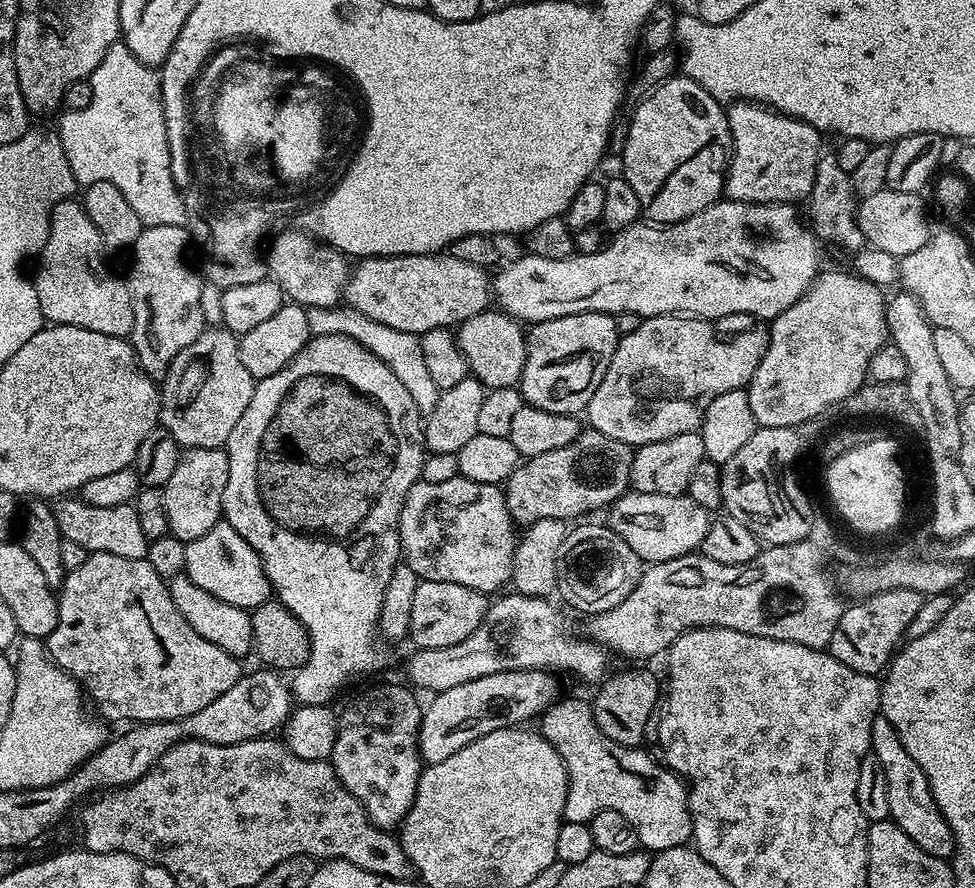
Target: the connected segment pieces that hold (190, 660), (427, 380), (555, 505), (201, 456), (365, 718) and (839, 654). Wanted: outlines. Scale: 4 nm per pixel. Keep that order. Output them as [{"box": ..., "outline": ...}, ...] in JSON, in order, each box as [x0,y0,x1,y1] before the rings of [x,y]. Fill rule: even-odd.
[{"box":[46,552,242,722],"outline":[[[105,552],[88,553],[86,562],[82,562],[82,566],[71,569],[65,575],[64,582],[58,589],[56,605],[58,606],[58,626],[54,626],[52,633],[46,637],[48,654],[52,657],[52,663],[61,672],[72,674],[77,671],[75,669],[76,644],[84,647],[84,660],[92,667],[92,672],[96,675],[96,688],[100,691],[101,698],[104,699],[104,705],[98,709],[98,712],[105,721],[151,722],[153,720],[177,720],[186,718],[190,714],[198,714],[198,710],[202,710],[202,706],[210,706],[210,702],[214,702],[218,694],[226,694],[226,690],[230,690],[230,686],[234,686],[234,682],[238,682],[242,675],[241,661],[237,657],[226,654],[226,650],[218,650],[214,642],[206,642],[206,638],[199,636],[194,626],[190,626],[190,622],[186,622],[186,618],[178,614],[178,606],[174,606],[174,598],[170,598],[165,577],[159,576],[154,566],[148,564],[147,559],[118,558],[118,554],[106,554]]]},{"box":[308,306,442,418],"outline":[[[314,306],[308,309],[308,321],[313,336],[329,336],[330,334],[349,336],[354,338],[354,342],[366,346],[371,352],[377,354],[396,352],[390,356],[391,366],[406,386],[406,390],[410,390],[410,398],[414,398],[414,406],[418,406],[421,417],[427,418],[434,410],[442,390],[438,386],[434,386],[434,378],[430,378],[430,374],[426,371],[426,361],[422,359],[420,336],[417,333],[394,330],[394,326],[382,326],[382,322],[374,322],[370,318],[366,318],[366,314],[347,306],[335,308]]]},{"box":[503,428,633,526],"outline":[[[588,428],[570,446],[527,457],[503,485],[513,519],[524,526],[542,518],[572,522],[587,517],[584,515],[595,508],[607,509],[629,491],[633,451],[633,445],[618,438],[606,438],[606,434]]]},{"box":[162,448,228,542],"outline":[[[189,448],[181,451],[178,466],[174,466],[174,474],[170,474],[170,478],[162,486],[170,535],[187,542],[202,538],[202,534],[206,534],[215,524],[221,523],[224,511],[222,494],[226,490],[227,477],[228,453],[224,448]]]},{"box":[328,684,424,830],"outline":[[[404,684],[378,686],[358,697],[344,712],[341,711],[337,721],[334,750],[328,759],[332,769],[338,774],[339,781],[358,798],[372,824],[385,830],[395,829],[403,823],[413,804],[420,774],[424,769],[419,752],[423,707],[410,691],[412,690]]]},{"box":[827,588,925,677],"outline":[[[899,588],[849,603],[842,618],[838,618],[838,626],[834,626],[834,638],[830,638],[827,651],[838,658],[842,666],[850,666],[850,670],[867,676],[879,677],[907,637],[910,622],[914,619],[914,614],[918,614],[924,601],[925,597],[920,593],[909,588]]]}]

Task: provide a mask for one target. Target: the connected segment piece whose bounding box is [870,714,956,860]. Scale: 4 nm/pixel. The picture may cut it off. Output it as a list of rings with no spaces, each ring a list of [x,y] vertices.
[[[876,715],[874,726],[870,730],[871,755],[882,762],[882,771],[886,774],[886,791],[890,797],[890,819],[908,835],[914,843],[922,846],[926,854],[948,860],[956,849],[954,834],[946,822],[946,818],[938,810],[932,797],[930,782],[926,774],[922,774],[922,766],[906,754],[906,746],[902,746],[902,738],[898,738],[898,730],[886,722],[886,718]]]

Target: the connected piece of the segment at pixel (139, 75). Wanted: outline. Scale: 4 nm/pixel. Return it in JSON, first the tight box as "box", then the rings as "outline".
{"box":[58,42,188,228],"outline":[[[117,42],[110,46],[110,50],[106,50],[106,58],[98,62],[98,66],[91,74],[90,83],[92,85],[90,106],[73,112],[65,111],[64,117],[60,120],[60,128],[58,127],[62,150],[66,150],[66,162],[70,162],[70,170],[76,176],[77,185],[114,182],[114,186],[122,190],[126,202],[130,202],[134,214],[138,214],[143,227],[184,228],[188,222],[188,205],[185,197],[183,195],[180,197],[181,189],[170,170],[170,152],[166,142],[159,71],[153,65],[138,62],[138,58],[130,54],[124,43]]]}

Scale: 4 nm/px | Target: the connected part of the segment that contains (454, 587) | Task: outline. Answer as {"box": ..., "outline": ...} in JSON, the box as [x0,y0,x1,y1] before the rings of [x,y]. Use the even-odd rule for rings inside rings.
{"box":[410,580,489,648],"outline":[[[421,580],[418,590],[414,590],[414,603],[410,613],[410,640],[416,648],[441,648],[454,646],[462,642],[462,638],[470,638],[474,630],[488,613],[489,597],[478,590],[470,590],[470,586],[458,586],[458,582],[430,582]]]}

